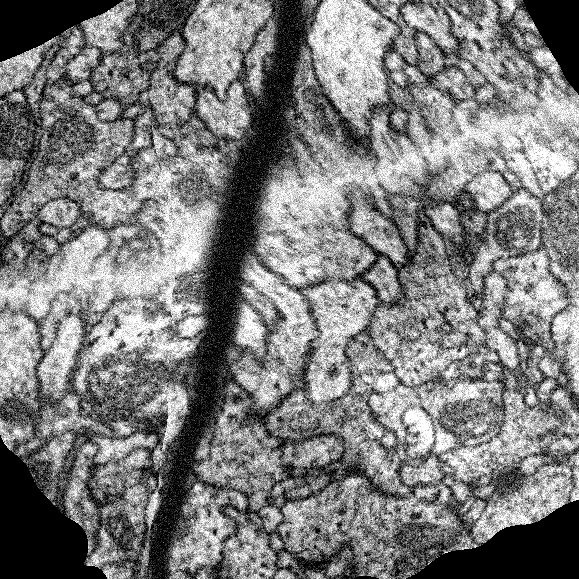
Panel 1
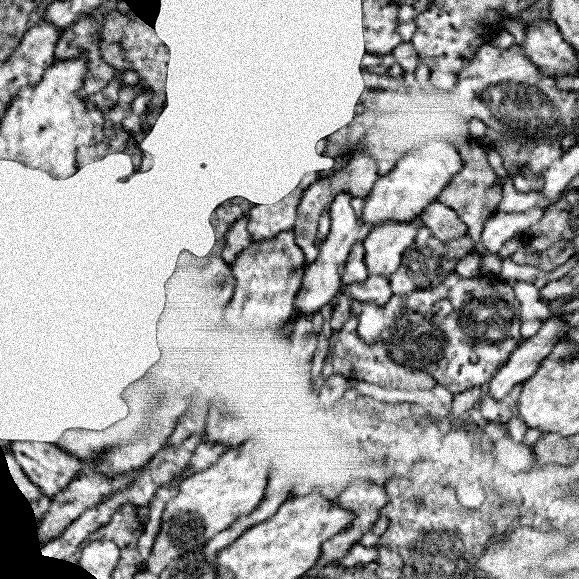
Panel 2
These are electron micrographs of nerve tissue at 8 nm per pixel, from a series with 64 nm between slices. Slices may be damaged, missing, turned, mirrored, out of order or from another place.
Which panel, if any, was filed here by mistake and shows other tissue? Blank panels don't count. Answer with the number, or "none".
none

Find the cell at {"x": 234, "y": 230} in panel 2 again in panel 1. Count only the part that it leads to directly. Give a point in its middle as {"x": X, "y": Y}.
{"x": 383, "y": 278}

